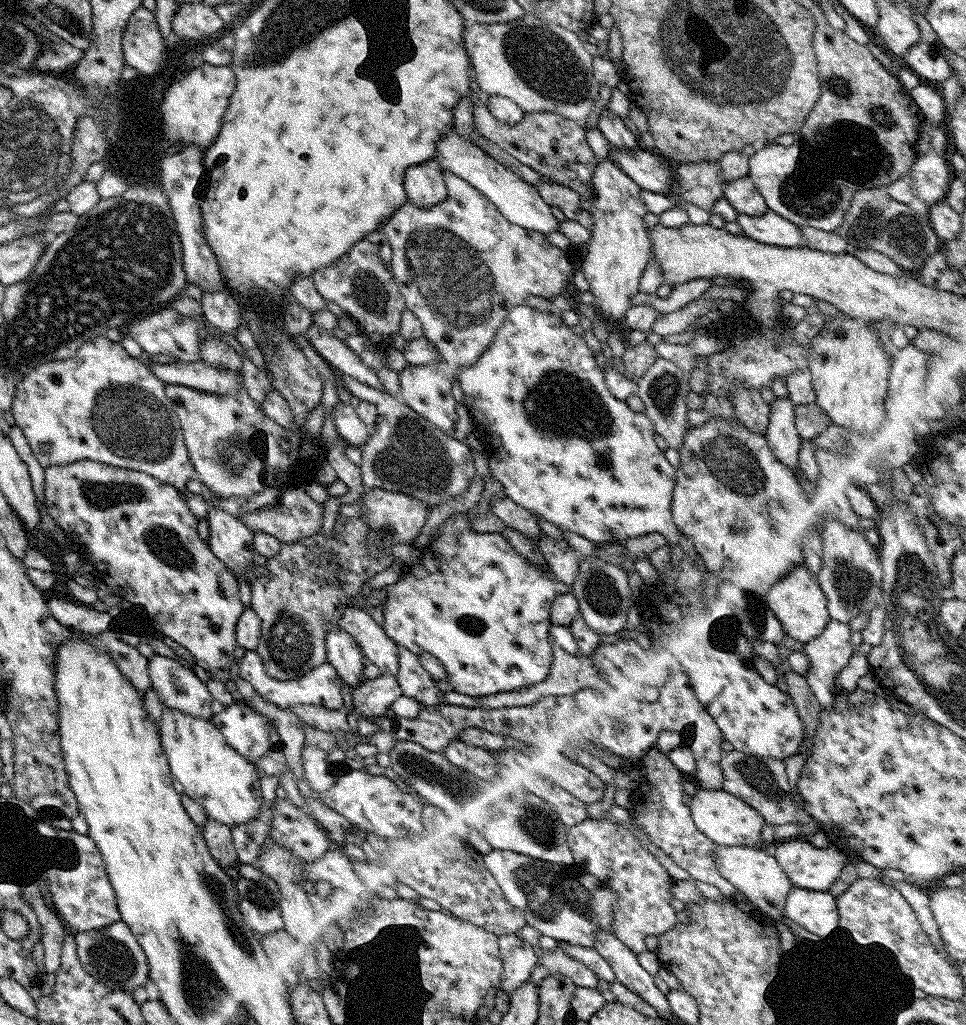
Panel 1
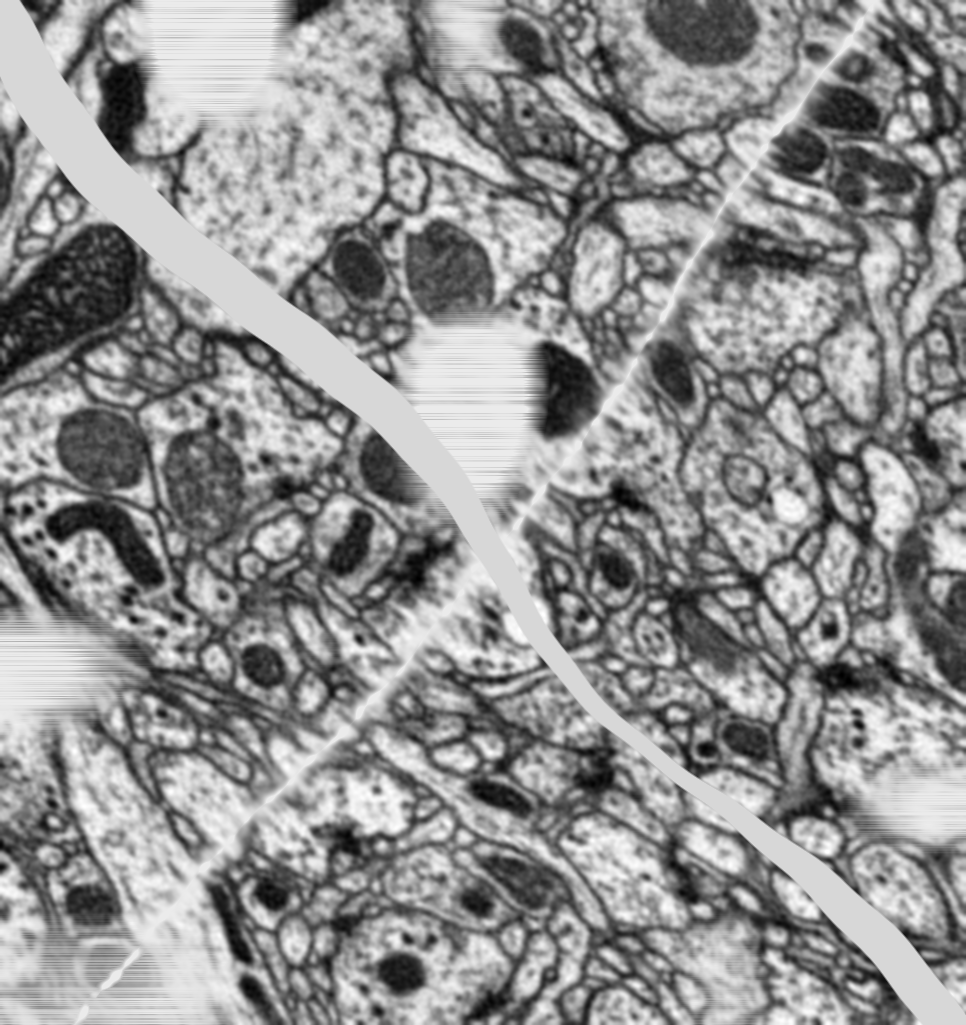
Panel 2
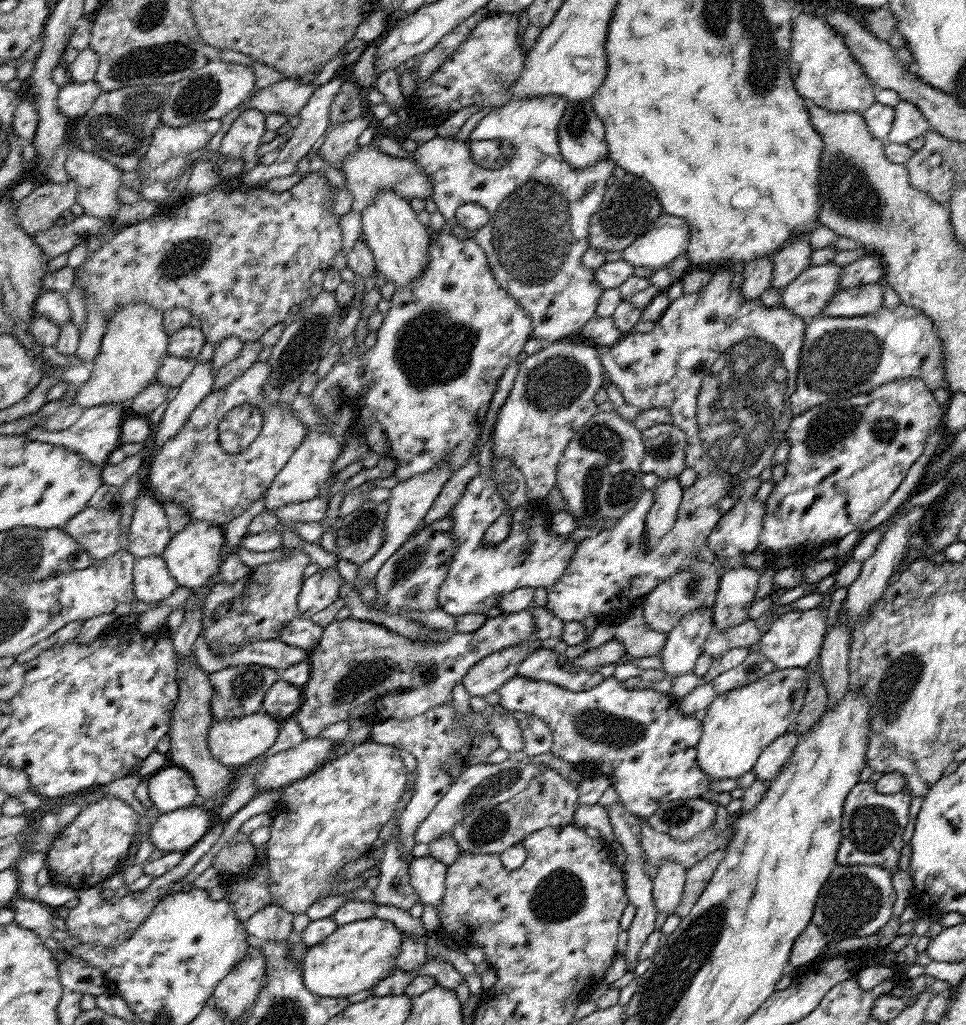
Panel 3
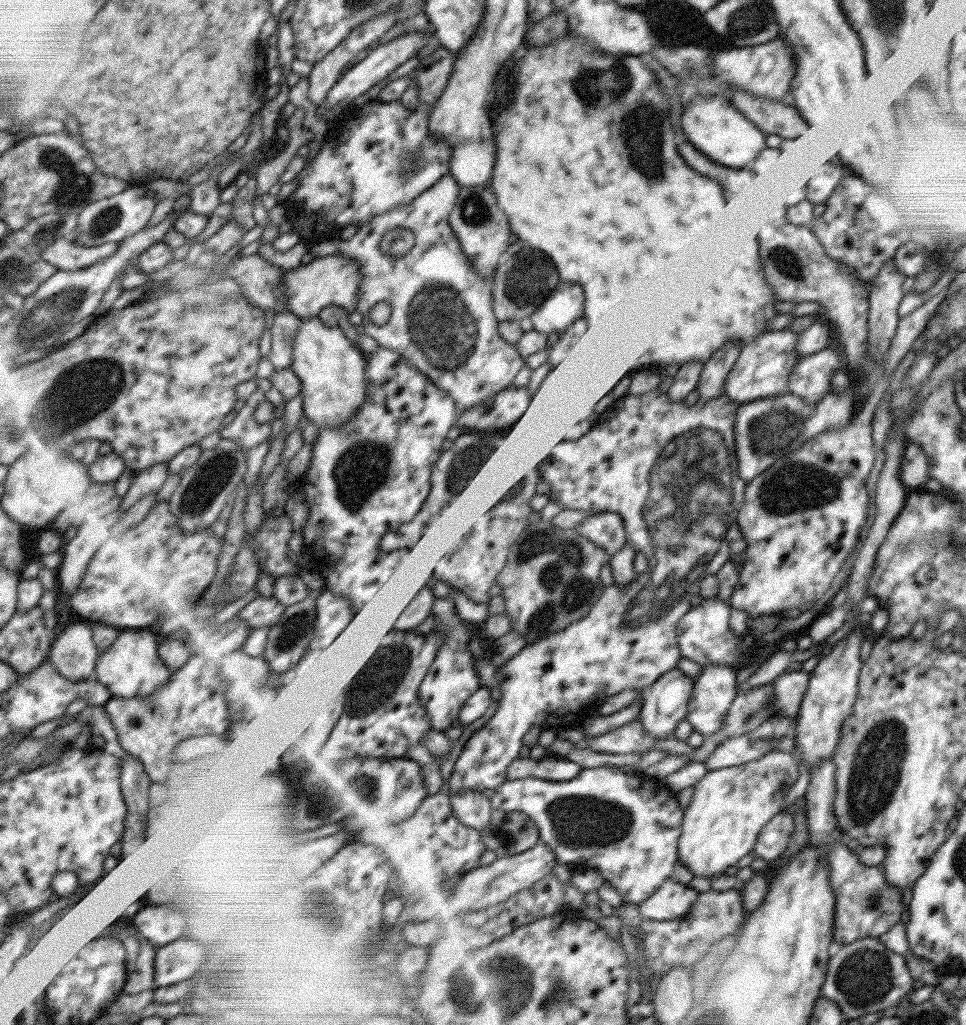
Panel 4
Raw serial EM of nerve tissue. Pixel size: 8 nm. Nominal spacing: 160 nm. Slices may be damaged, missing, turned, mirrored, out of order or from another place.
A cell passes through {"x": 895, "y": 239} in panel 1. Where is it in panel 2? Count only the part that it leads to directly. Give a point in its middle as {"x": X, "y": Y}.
{"x": 870, "y": 177}

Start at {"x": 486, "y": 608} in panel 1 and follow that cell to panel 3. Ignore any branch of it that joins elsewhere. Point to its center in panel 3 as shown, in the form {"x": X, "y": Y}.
{"x": 477, "y": 577}

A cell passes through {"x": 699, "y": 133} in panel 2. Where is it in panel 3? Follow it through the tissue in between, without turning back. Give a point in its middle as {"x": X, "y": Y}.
{"x": 288, "y": 97}

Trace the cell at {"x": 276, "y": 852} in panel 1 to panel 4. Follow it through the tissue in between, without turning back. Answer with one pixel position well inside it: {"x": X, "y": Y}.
{"x": 673, "y": 999}

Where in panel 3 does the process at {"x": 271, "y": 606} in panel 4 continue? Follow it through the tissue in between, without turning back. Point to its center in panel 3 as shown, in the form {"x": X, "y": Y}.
{"x": 312, "y": 511}

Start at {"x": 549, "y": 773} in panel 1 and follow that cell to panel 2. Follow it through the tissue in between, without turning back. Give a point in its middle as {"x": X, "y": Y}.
{"x": 492, "y": 745}

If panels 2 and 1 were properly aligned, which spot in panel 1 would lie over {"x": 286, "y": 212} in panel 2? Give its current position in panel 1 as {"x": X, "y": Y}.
{"x": 299, "y": 228}

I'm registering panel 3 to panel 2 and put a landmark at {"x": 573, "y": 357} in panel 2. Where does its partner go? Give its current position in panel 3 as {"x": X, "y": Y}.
{"x": 411, "y": 299}

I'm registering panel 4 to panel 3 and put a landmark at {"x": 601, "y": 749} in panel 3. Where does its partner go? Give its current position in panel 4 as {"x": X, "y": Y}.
{"x": 589, "y": 840}

